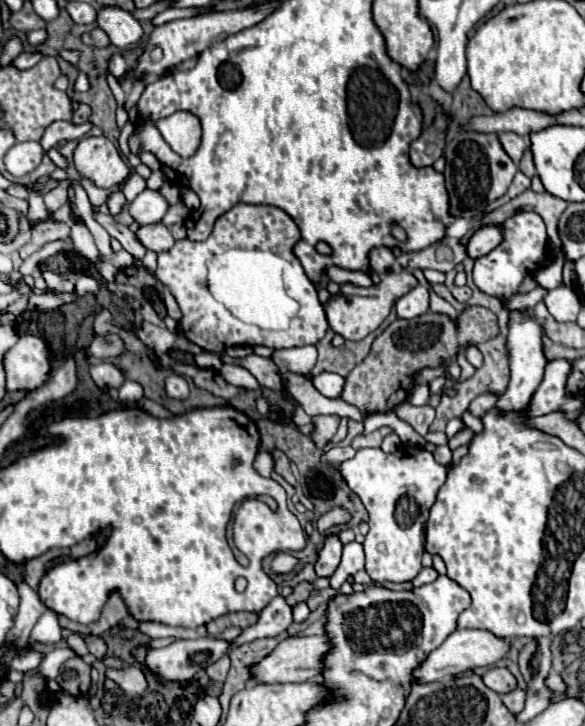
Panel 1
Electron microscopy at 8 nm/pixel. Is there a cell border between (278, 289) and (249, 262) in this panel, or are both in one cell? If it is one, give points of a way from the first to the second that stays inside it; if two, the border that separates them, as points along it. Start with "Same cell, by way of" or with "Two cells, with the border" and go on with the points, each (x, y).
Same cell, by way of (264, 275)

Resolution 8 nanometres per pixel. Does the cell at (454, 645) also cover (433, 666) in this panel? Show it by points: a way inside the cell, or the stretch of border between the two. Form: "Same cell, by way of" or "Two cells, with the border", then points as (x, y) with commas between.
Same cell, by way of (446, 658)

